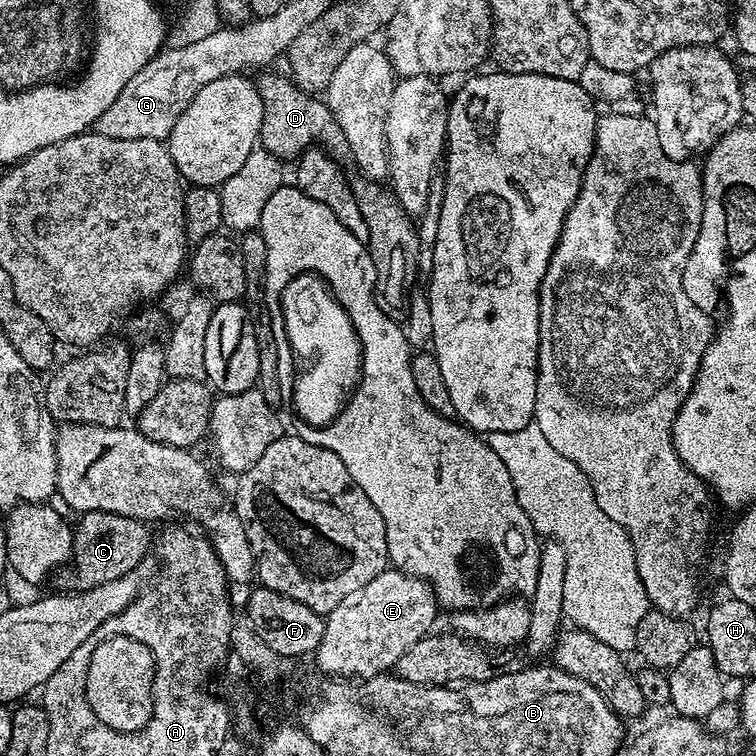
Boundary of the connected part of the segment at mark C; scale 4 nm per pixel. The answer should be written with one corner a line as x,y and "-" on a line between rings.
85,512
77,520
80,521
74,524
72,551
76,580
81,589
102,586
102,582
122,578
122,574
133,572
149,555
154,536
148,533
149,525
145,521
109,512

